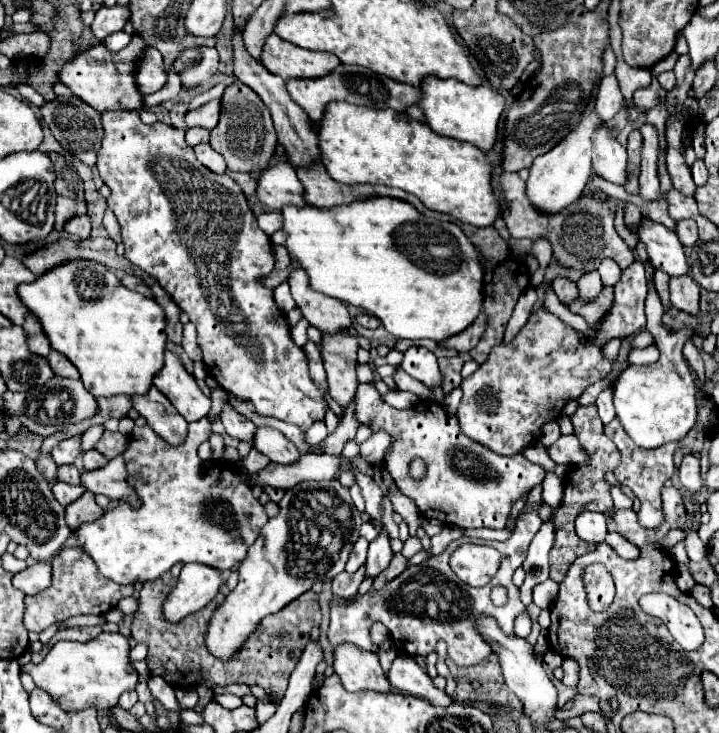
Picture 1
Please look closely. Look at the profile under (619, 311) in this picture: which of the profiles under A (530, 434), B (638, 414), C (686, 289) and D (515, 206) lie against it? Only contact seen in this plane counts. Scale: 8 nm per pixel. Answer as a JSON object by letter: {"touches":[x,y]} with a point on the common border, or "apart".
{"A":{"touches":[588,343]},"B":{"touches":[644,304]},"C":"apart","D":{"touches":[628,265]}}

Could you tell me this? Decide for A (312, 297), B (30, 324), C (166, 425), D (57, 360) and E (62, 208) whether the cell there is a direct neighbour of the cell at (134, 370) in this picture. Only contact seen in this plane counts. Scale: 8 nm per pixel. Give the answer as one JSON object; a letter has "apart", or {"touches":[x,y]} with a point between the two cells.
{"A":"apart","B":{"touches":[41,329]},"C":{"touches":[141,394]},"D":{"touches":[69,361]},"E":"apart"}

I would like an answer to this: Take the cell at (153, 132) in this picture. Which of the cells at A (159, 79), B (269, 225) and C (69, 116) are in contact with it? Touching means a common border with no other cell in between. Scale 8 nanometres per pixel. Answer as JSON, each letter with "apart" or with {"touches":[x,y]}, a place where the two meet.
{"A":"apart","B":{"touches":[261,228]},"C":{"touches":[101,138]}}

